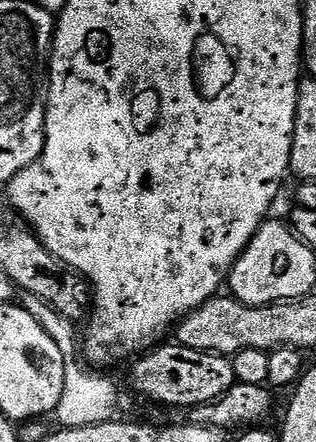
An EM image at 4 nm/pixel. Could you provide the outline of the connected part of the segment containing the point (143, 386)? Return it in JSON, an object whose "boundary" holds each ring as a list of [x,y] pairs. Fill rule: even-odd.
{"boundary":[[[178,342],[170,343],[152,348],[130,365],[131,388],[137,395],[155,404],[190,410],[220,400],[236,384],[232,357],[218,356],[216,352],[198,352]]]}

